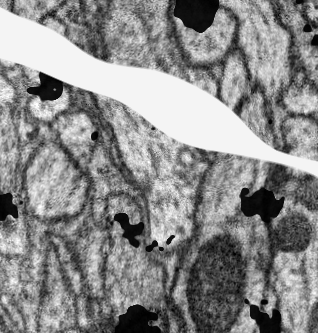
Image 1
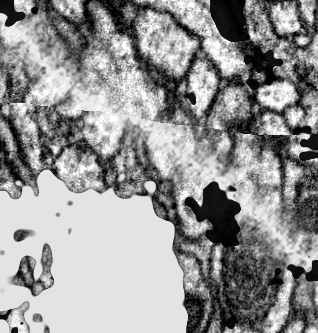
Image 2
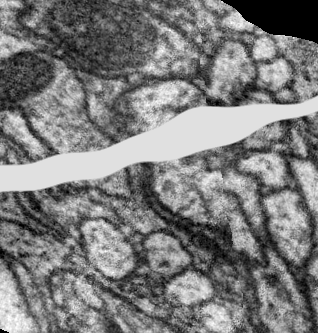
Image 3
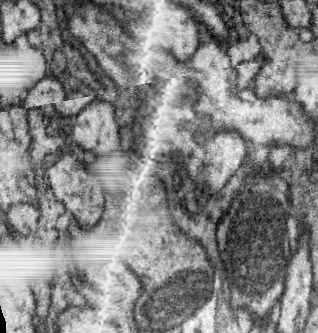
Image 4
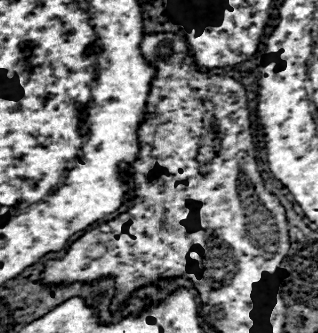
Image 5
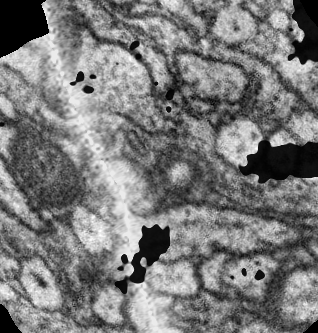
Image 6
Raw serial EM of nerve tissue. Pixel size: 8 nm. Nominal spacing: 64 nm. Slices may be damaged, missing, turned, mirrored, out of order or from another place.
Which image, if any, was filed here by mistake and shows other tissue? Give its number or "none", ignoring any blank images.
5

